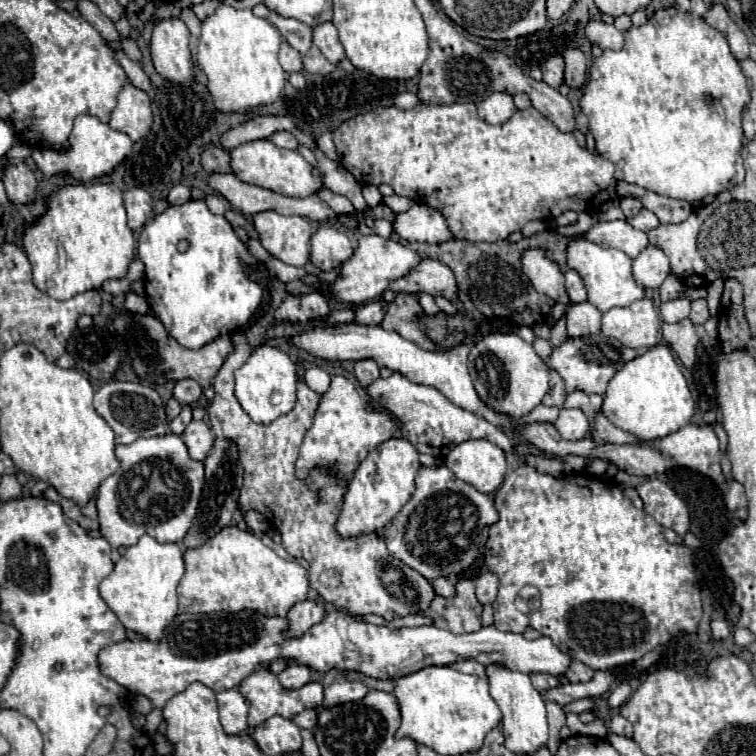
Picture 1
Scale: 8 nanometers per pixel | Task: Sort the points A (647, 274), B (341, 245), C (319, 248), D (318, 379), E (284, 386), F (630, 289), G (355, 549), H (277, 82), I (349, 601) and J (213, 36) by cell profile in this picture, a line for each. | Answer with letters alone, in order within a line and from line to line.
A
B C
D
E
F
G I
H J

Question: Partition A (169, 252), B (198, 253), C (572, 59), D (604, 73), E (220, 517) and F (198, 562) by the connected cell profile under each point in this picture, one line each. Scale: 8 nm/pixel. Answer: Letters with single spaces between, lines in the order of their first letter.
A B
C
D
E
F

